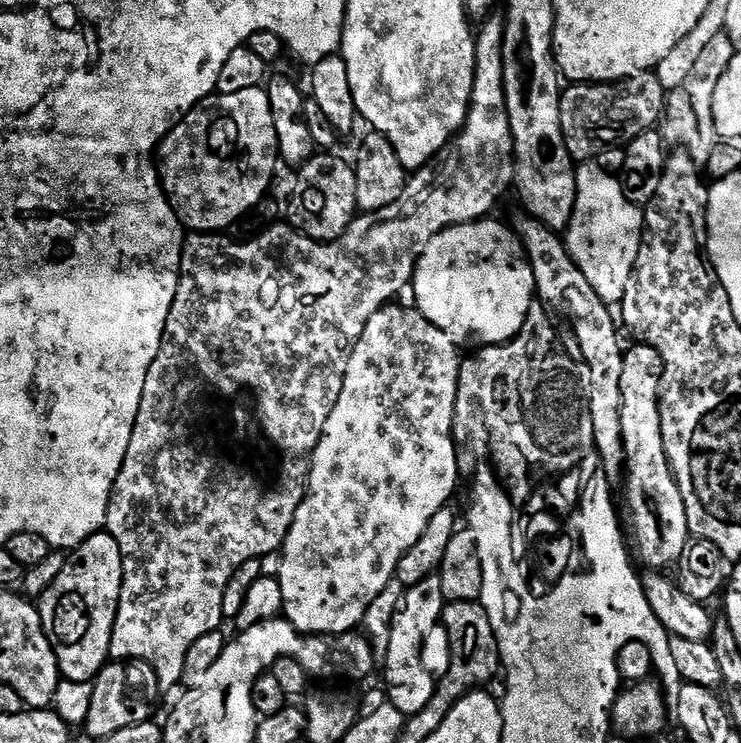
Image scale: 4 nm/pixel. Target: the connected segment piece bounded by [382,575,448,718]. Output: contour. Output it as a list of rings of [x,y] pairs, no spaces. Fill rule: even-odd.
[[[439,575],[428,576],[405,591],[394,614],[394,622],[390,630],[390,650],[382,657],[382,668],[384,664],[384,684],[388,687],[387,703],[395,706],[406,718],[417,716],[424,709],[426,702],[430,702],[434,694],[437,682],[428,679],[428,676],[432,676],[428,668],[420,668],[420,672],[412,672],[412,684],[404,684],[404,688],[400,688],[400,636],[448,636],[448,631],[444,629],[442,623],[445,603]]]

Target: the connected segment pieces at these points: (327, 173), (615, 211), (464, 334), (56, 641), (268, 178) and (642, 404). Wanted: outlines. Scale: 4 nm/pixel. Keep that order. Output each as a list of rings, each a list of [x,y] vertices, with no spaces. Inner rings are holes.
[[[317,154],[299,169],[300,177],[292,188],[292,201],[286,204],[286,220],[297,232],[312,240],[327,242],[337,240],[356,219],[358,209],[358,190],[356,189],[356,170],[336,154]]]
[[[596,162],[581,163],[576,169],[576,205],[566,229],[566,243],[590,286],[610,306],[619,305],[624,299],[643,235],[643,211],[626,198],[623,183]]]
[[[492,219],[473,220],[471,224],[456,224],[453,228],[447,228],[439,232],[426,246],[426,250],[422,250],[420,260],[416,264],[416,273],[412,276],[410,292],[416,295],[415,307],[419,308],[427,320],[434,322],[434,326],[438,326],[438,330],[445,332],[457,346],[464,346],[464,344],[470,343],[471,340],[476,343],[476,346],[504,344],[507,340],[513,340],[518,334],[518,330],[522,330],[522,322],[526,322],[526,314],[530,314],[530,306],[537,299],[534,270],[530,266],[528,256],[524,253],[524,246],[520,243],[519,236],[509,225],[507,228],[506,225],[499,224],[498,221]]]
[[[108,531],[95,532],[67,557],[62,574],[54,578],[50,590],[39,597],[38,607],[44,623],[44,632],[56,655],[63,679],[74,682],[91,682],[96,679],[105,664],[109,663],[110,638],[118,614],[118,602],[122,594],[122,550]]]
[[[263,87],[259,88],[251,88],[250,90],[238,90],[238,94],[213,94],[202,101],[201,104],[195,104],[188,112],[180,119],[175,126],[168,132],[168,137],[160,142],[160,146],[158,149],[158,171],[160,174],[160,185],[164,187],[164,192],[168,195],[168,201],[170,202],[170,206],[174,210],[174,214],[177,218],[180,219],[180,223],[184,225],[185,229],[189,233],[194,232],[210,232],[213,234],[223,233],[225,230],[228,230],[228,227],[231,226],[235,220],[240,220],[244,215],[247,214],[248,211],[259,209],[260,201],[265,199],[269,195],[268,187],[272,184],[272,171],[275,170],[276,164],[278,165],[278,149],[276,147],[276,131],[274,130],[274,114],[270,114],[270,98],[268,97],[267,91]]]
[[[643,342],[633,343],[633,348],[629,347],[624,354],[622,362],[622,404],[623,408],[620,411],[620,421],[622,422],[622,438],[624,439],[624,458],[626,461],[626,485],[628,484],[628,512],[632,515],[632,532],[630,528],[630,536],[636,539],[636,548],[640,551],[640,560],[652,570],[668,570],[668,567],[675,565],[682,558],[682,554],[690,543],[690,533],[688,530],[688,518],[686,516],[686,502],[682,500],[682,490],[676,481],[676,473],[673,472],[672,466],[668,461],[666,454],[666,446],[662,434],[662,418],[660,417],[660,378],[664,374],[664,363],[658,354],[656,348],[652,348],[649,344]]]

